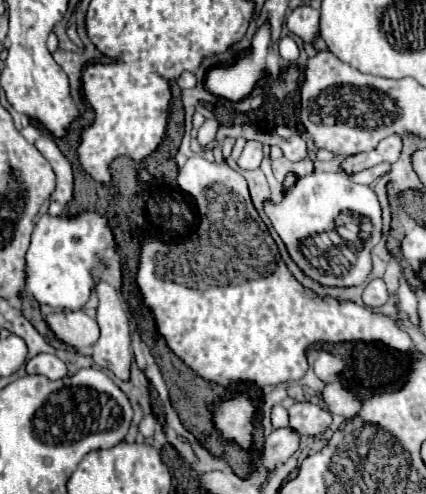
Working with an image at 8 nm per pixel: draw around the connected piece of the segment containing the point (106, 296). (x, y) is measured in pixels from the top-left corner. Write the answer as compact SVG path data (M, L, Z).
M98 281L94 287L98 295L98 307L96 307L96 321L100 325L100 339L94 343L92 359L96 365L110 369L118 379L128 381L130 377L130 363L132 363L132 351L130 351L130 327L128 327L128 315L118 299L118 293L114 287L110 287L106 281Z

